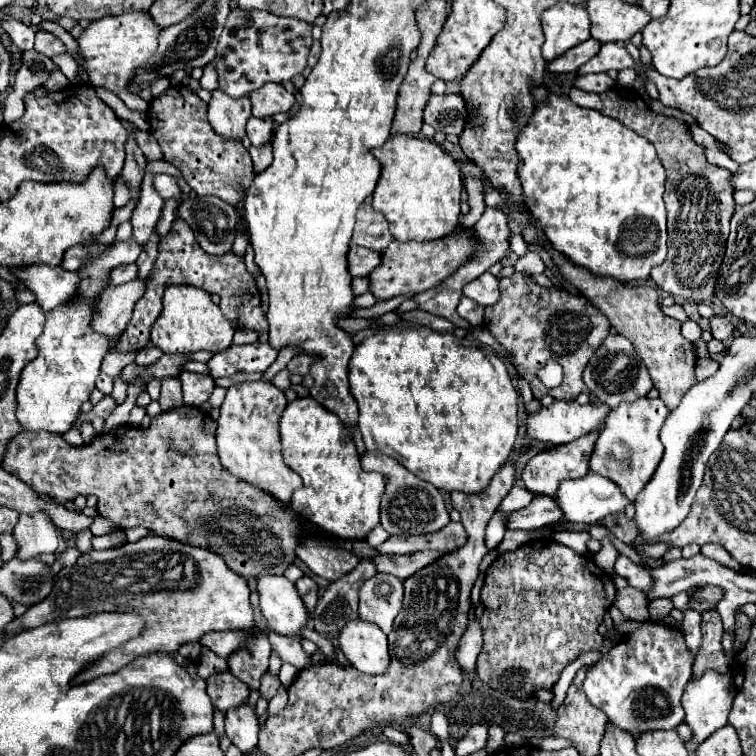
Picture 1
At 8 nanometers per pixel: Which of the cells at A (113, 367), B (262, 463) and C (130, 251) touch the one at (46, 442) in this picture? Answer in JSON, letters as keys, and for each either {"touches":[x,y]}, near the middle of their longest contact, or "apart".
{"A":"apart","B":{"touches":[240,478]},"C":{"touches":[42,430]}}

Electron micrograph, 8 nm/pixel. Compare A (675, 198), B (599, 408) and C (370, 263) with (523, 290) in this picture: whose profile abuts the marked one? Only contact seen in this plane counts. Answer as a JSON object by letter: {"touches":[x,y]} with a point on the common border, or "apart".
{"A":"apart","B":{"touches":[565,400]},"C":"apart"}

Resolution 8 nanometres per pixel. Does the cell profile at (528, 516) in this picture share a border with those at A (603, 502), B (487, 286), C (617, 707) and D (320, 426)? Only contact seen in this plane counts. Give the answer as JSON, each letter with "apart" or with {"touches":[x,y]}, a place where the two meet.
{"A":{"touches":[559,506]},"B":"apart","C":"apart","D":"apart"}

